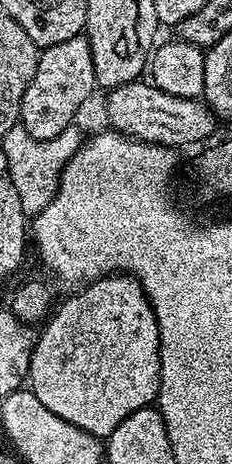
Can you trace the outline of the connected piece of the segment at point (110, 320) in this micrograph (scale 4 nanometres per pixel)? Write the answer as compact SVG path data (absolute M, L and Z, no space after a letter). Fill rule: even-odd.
M115 272L109 276L100 277L92 283L83 285L81 290L82 295L72 295L58 311L55 309L45 319L44 325L41 327L41 329L43 328L42 334L40 330L34 343L28 386L34 391L34 395L40 400L40 404L44 404L44 408L48 408L48 412L60 416L60 420L68 420L68 424L76 424L76 428L94 435L99 440L105 440L114 431L116 424L120 424L120 420L132 416L132 412L136 412L140 408L154 406L157 403L158 389L160 388L160 328L156 324L154 309L150 306L144 288L137 278L132 278L125 272Z

